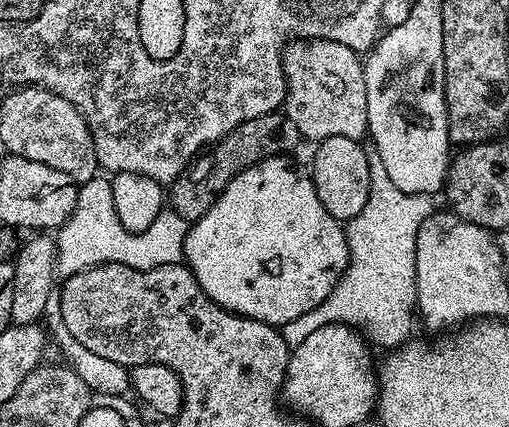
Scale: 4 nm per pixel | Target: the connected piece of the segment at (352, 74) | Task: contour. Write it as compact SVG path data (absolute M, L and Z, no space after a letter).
M294 39L282 51L286 76L284 112L307 142L343 137L362 141L367 136L368 91L364 87L364 61L344 43L321 39Z

